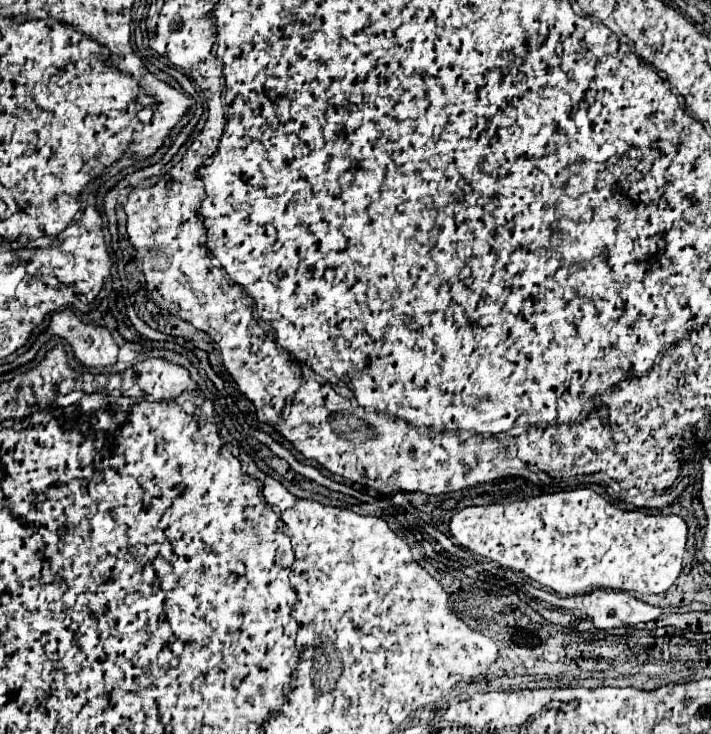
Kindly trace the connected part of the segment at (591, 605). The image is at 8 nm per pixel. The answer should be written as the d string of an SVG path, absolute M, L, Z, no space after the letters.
M594 589L586 595L578 597L564 597L562 603L556 605L566 611L576 611L582 615L588 615L598 629L614 629L614 627L626 627L636 625L642 621L654 621L658 615L662 615L666 609L648 605L644 601L638 601L630 593L618 593L618 591L606 591L606 589Z

